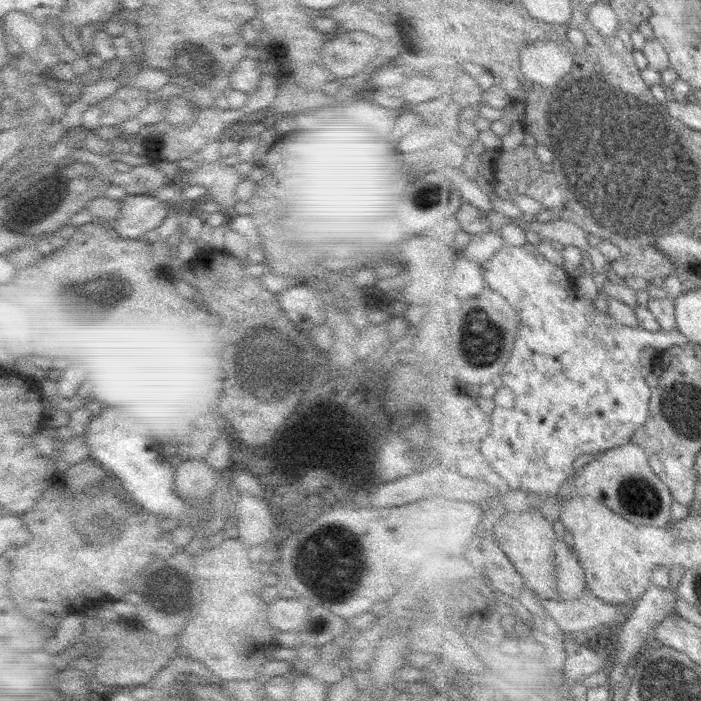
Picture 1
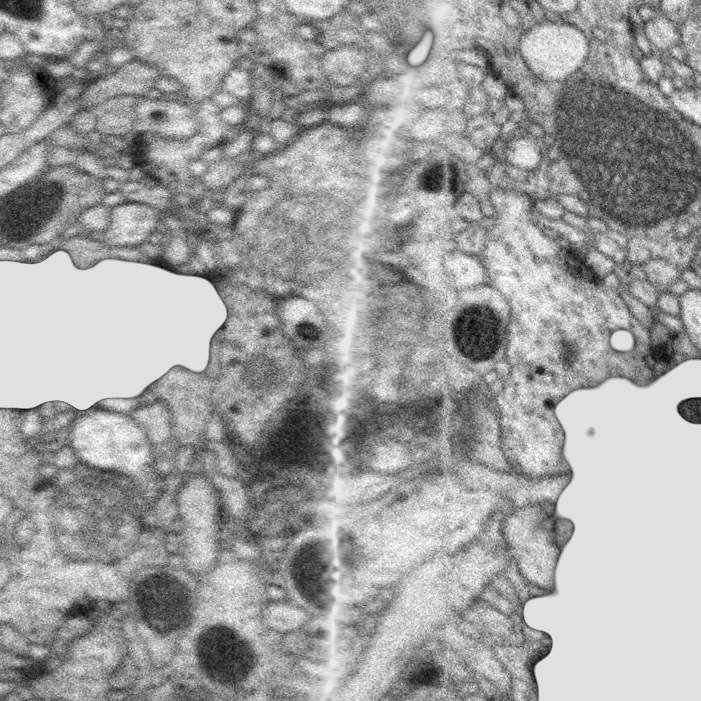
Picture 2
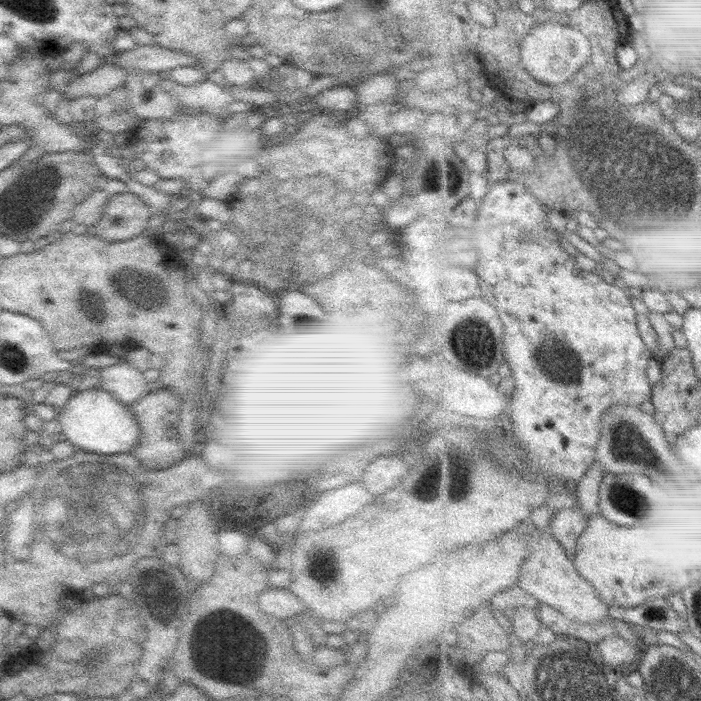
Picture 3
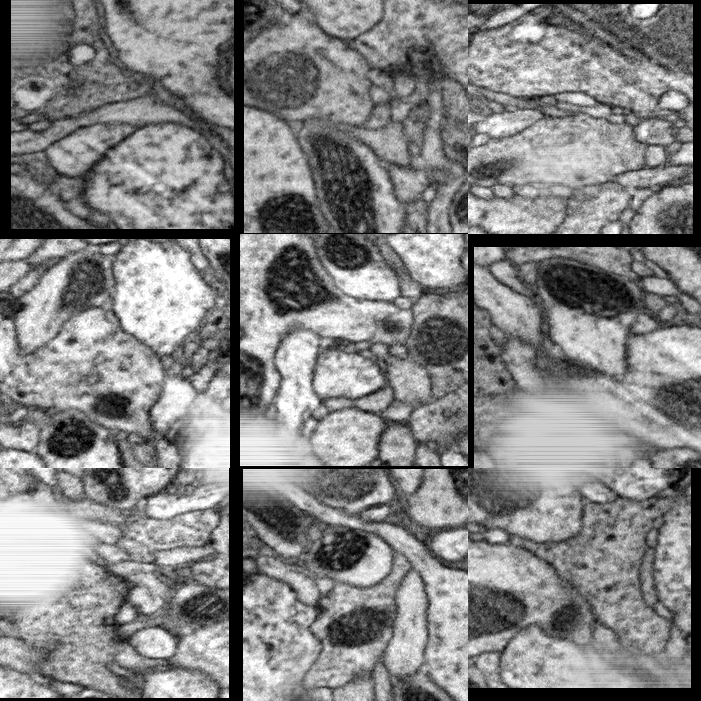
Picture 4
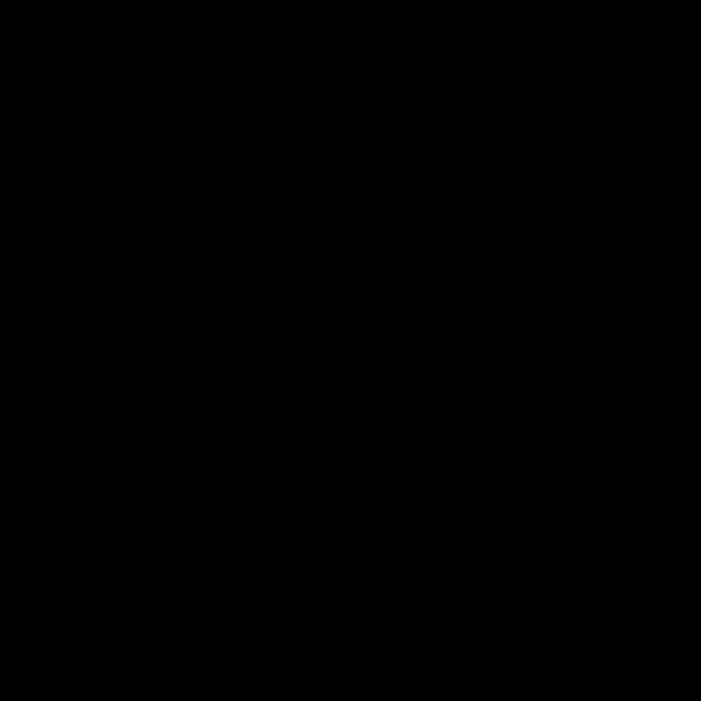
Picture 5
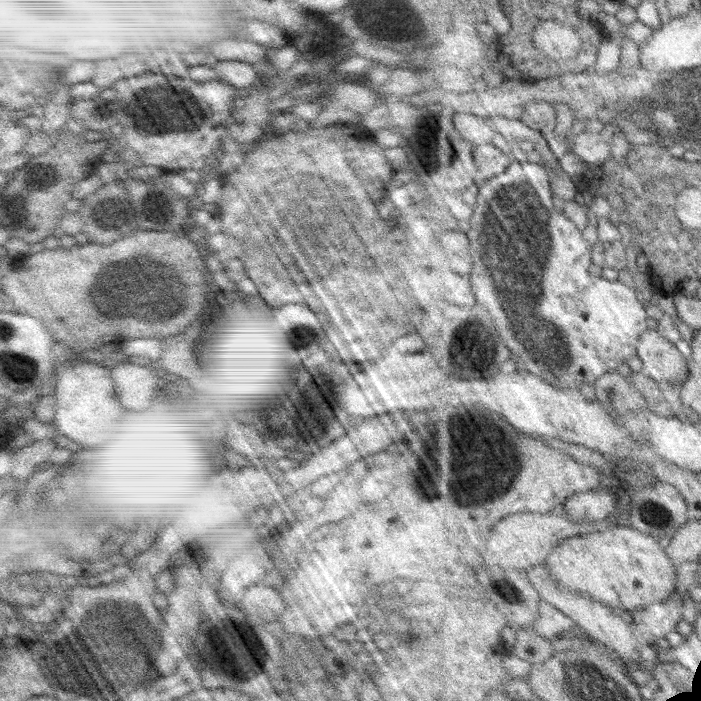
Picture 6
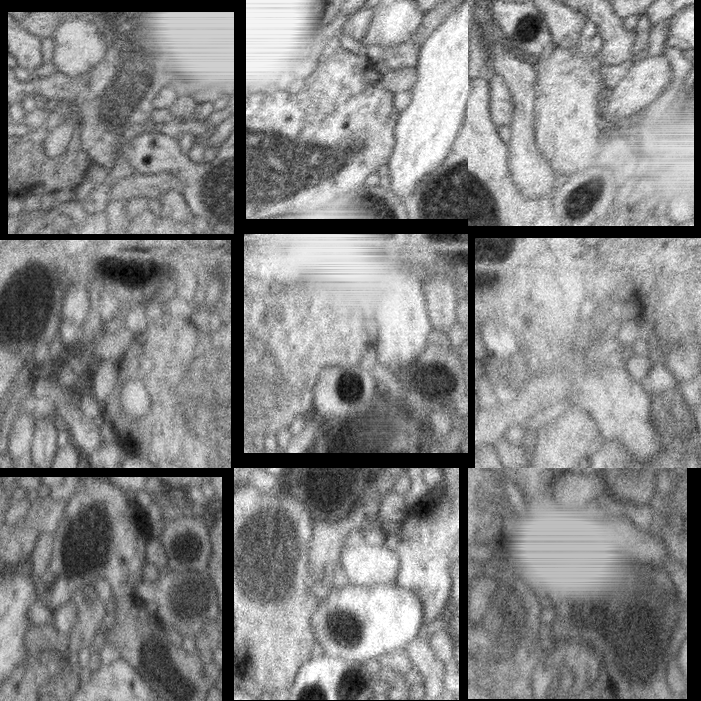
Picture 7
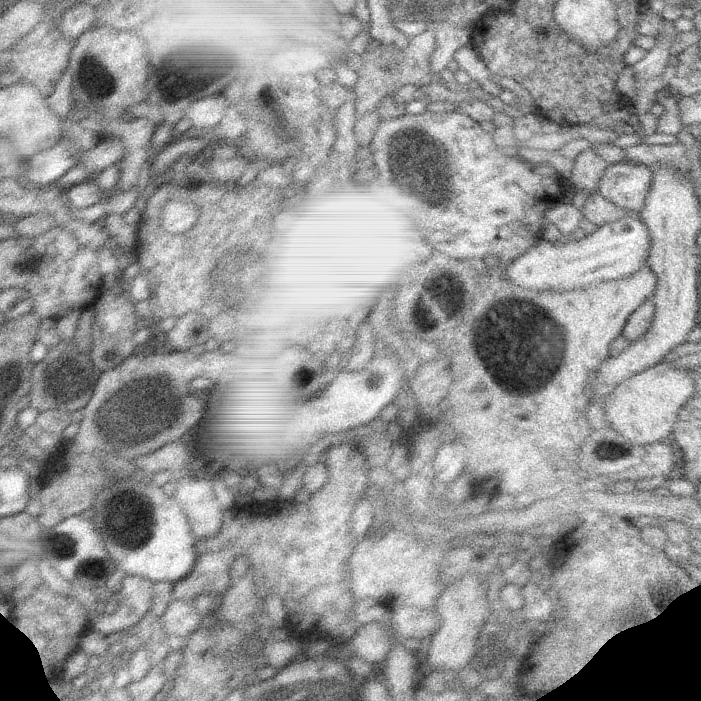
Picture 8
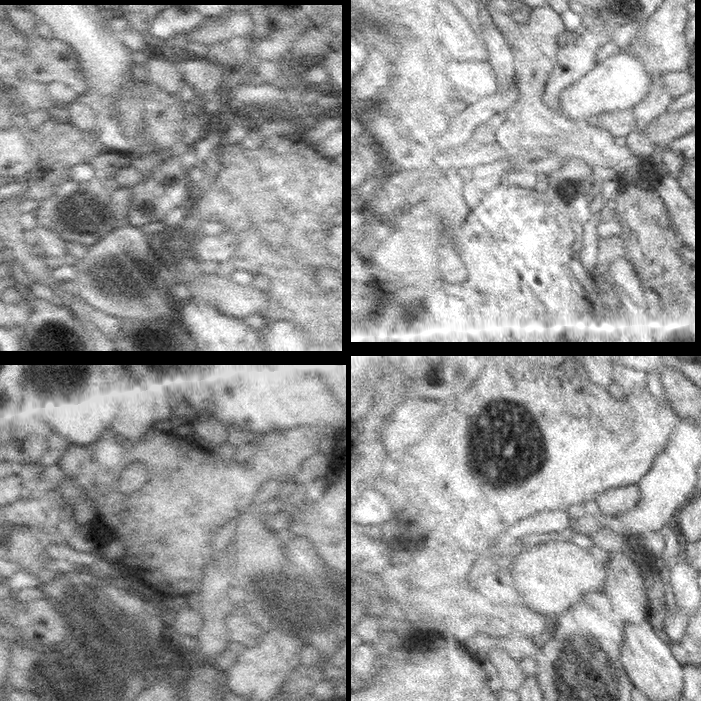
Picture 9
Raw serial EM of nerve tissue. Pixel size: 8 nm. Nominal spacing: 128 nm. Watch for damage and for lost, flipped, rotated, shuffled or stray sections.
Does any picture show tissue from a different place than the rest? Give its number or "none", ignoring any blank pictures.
4

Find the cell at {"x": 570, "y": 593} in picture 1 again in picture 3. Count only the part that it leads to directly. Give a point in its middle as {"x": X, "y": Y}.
{"x": 569, "y": 524}

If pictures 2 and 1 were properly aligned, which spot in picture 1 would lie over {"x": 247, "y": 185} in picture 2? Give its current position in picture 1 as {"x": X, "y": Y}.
{"x": 249, "y": 175}

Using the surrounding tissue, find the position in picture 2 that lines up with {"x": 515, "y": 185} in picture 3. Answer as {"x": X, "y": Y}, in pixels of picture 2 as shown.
{"x": 517, "y": 175}

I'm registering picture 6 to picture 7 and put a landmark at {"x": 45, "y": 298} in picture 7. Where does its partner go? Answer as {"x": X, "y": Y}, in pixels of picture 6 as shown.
{"x": 397, "y": 46}

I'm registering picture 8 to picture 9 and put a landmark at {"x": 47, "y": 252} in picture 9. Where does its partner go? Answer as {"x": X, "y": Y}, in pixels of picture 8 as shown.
{"x": 56, "y": 435}

